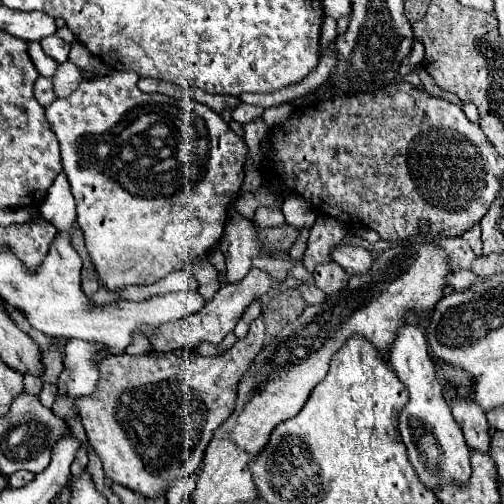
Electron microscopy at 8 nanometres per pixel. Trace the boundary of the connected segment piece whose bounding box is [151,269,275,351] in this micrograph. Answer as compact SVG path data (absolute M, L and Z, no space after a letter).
M251 269L249 271L249 275L243 279L243 281L239 281L237 285L225 285L225 287L221 287L217 293L215 293L215 297L211 299L211 301L207 301L205 305L203 305L203 309L201 311L197 311L197 313L193 313L193 315L189 315L189 317L183 317L183 319L179 319L179 321L171 321L171 323L165 323L165 325L161 325L161 329L157 329L155 333L155 337L153 337L153 349L155 351L173 351L173 349L189 349L189 347L197 347L199 343L203 343L203 341L207 341L207 343L213 343L213 345L219 345L233 329L235 329L235 325L237 325L237 321L241 319L241 315L243 315L243 311L247 309L247 305L255 299L255 297L261 297L263 293L267 293L269 289L271 289L271 285L273 285L273 277L271 275L267 275L265 271L261 271L261 269Z

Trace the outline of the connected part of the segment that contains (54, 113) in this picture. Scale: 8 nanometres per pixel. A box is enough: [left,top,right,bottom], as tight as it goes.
[47,71,247,289]

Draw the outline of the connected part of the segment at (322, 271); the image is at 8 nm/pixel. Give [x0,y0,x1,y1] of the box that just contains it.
[313,261,349,295]

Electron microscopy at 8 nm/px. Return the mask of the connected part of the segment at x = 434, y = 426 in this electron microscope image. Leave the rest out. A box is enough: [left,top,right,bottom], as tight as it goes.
[389,313,471,491]

